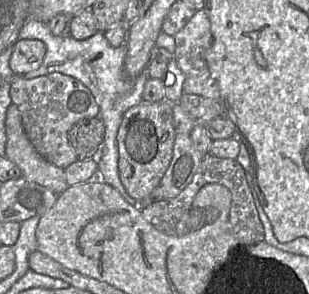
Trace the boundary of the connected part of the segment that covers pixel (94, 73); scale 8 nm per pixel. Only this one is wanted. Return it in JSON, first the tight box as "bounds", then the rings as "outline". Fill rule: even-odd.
{"bounds":[19,17,150,207],"outline":[[[30,17],[19,32],[19,39],[38,39],[46,45],[46,54],[41,66],[37,70],[26,73],[25,77],[32,79],[58,72],[80,80],[91,91],[100,108],[99,117],[105,125],[104,142],[95,156],[92,157],[98,166],[97,178],[116,188],[129,204],[140,207],[140,201],[132,198],[121,182],[116,137],[124,113],[132,106],[143,101],[144,85],[147,79],[150,78],[147,70],[135,80],[130,80],[126,76],[124,60],[127,53],[127,42],[125,45],[113,47],[106,39],[104,32],[101,31],[97,31],[93,36],[85,40],[56,36],[52,34],[47,23]]]}

